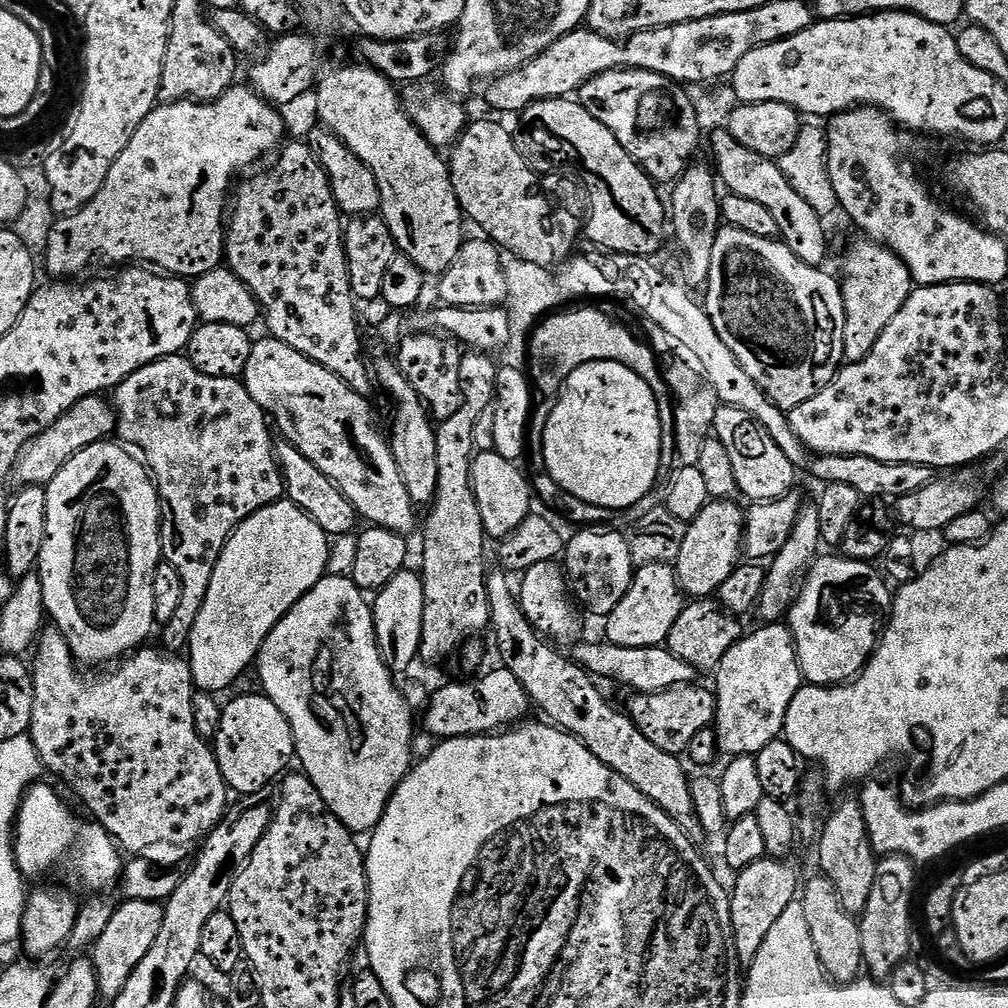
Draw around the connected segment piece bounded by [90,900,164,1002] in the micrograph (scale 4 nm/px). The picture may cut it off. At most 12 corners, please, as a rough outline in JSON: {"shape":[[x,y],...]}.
{"shape":[[124,900],[90,949],[99,999],[122,994],[164,904]]}

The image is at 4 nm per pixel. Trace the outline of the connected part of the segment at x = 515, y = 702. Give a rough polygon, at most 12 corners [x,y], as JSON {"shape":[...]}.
{"shape":[[503,666],[444,684],[423,709],[437,741],[523,721],[528,692]]}

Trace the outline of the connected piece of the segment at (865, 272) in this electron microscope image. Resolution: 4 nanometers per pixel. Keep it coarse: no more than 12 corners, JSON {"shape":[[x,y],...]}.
{"shape":[[860,238],[844,260],[844,359],[874,350],[914,281]]}

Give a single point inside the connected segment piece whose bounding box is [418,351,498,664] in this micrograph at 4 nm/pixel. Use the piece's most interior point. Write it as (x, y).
(456, 605)

